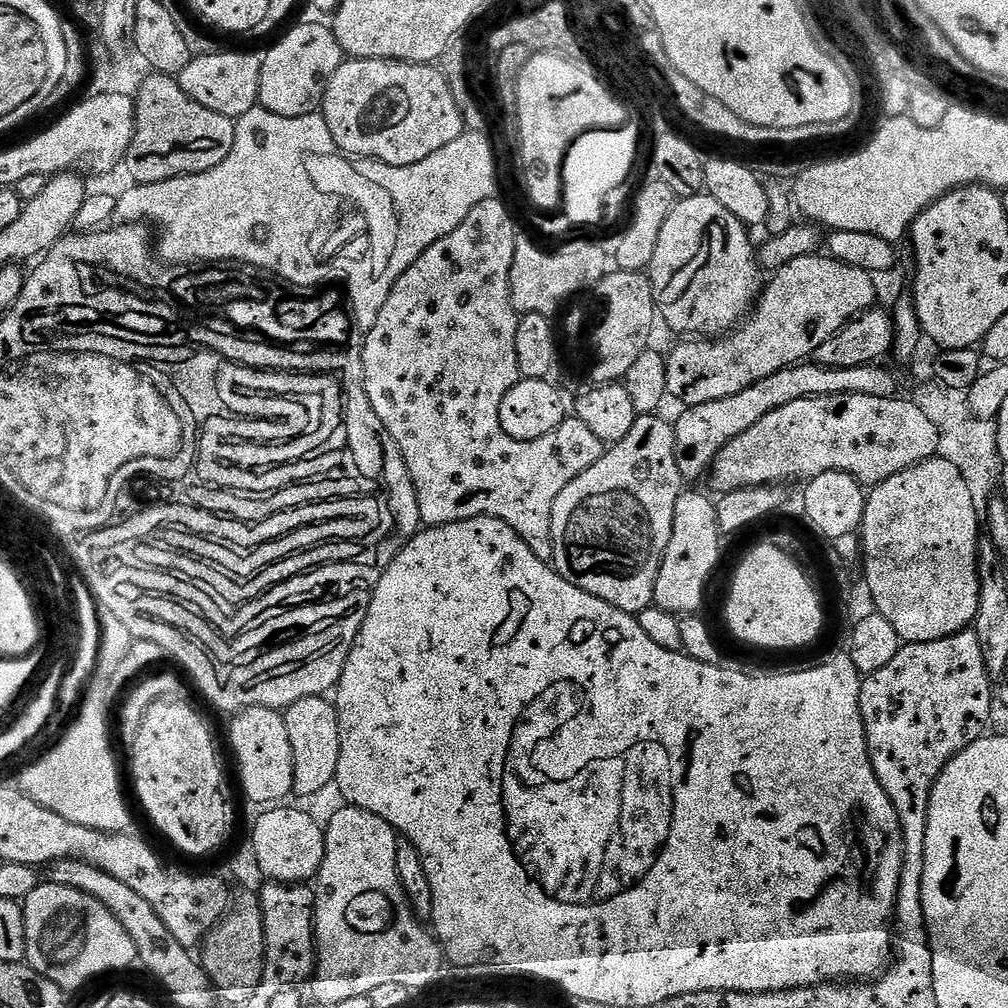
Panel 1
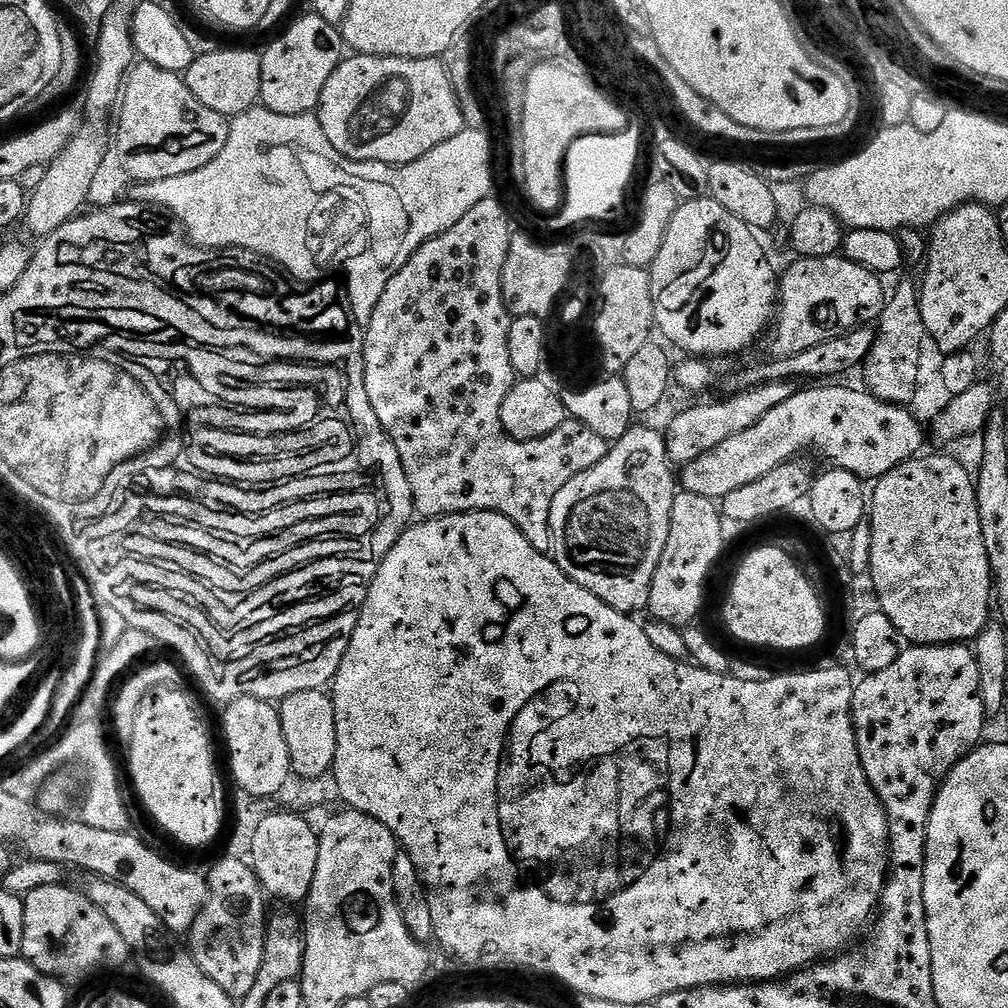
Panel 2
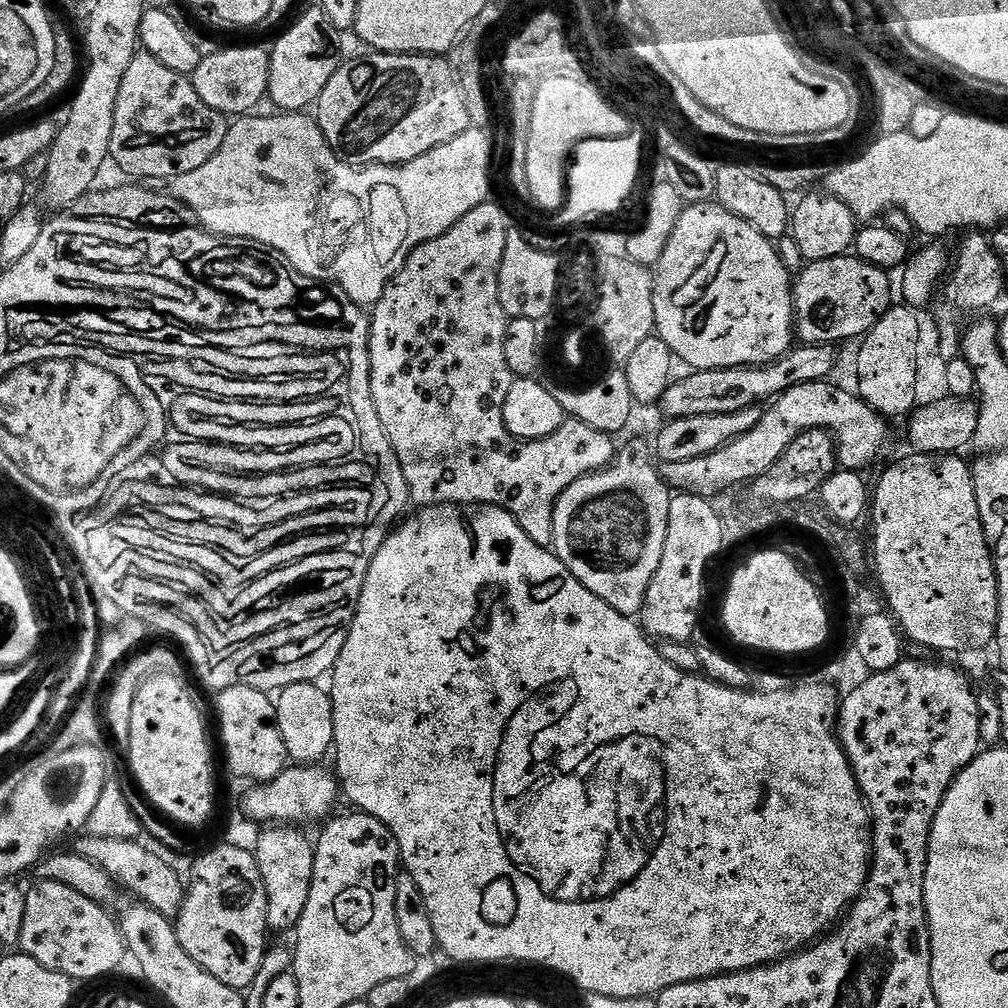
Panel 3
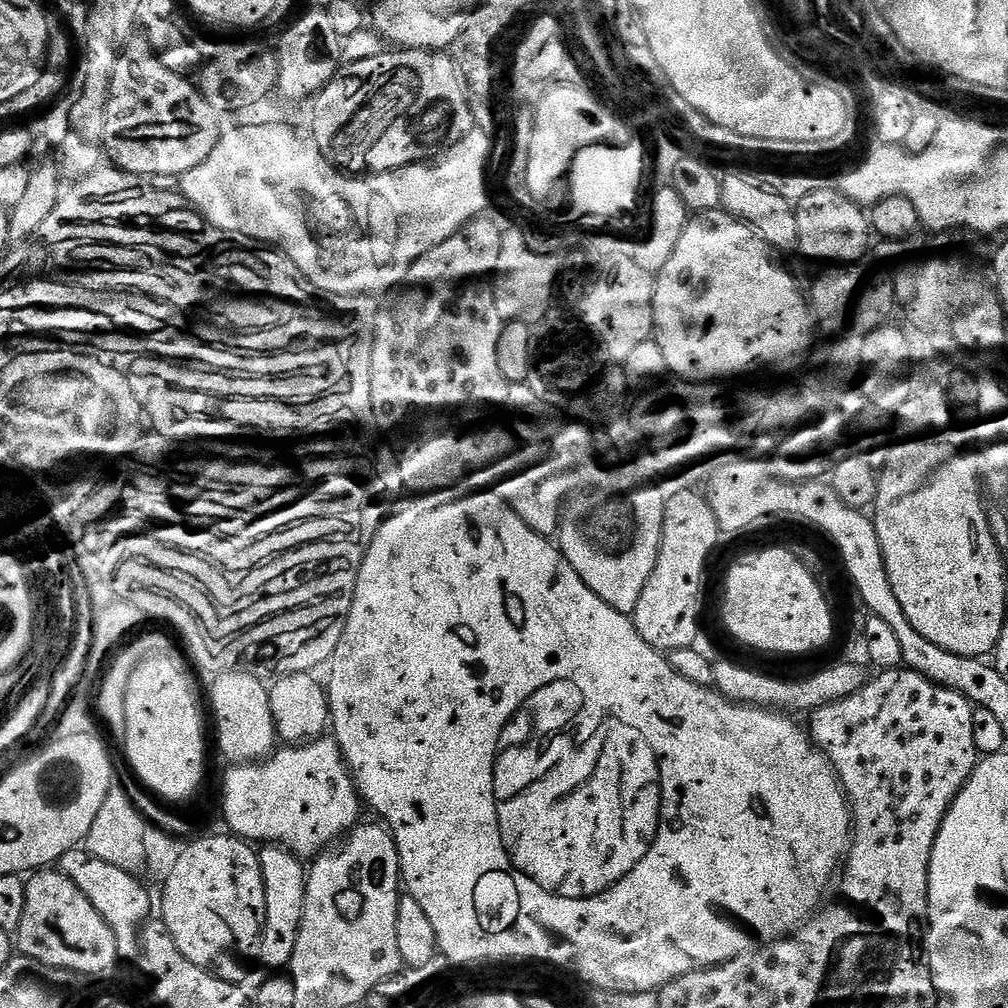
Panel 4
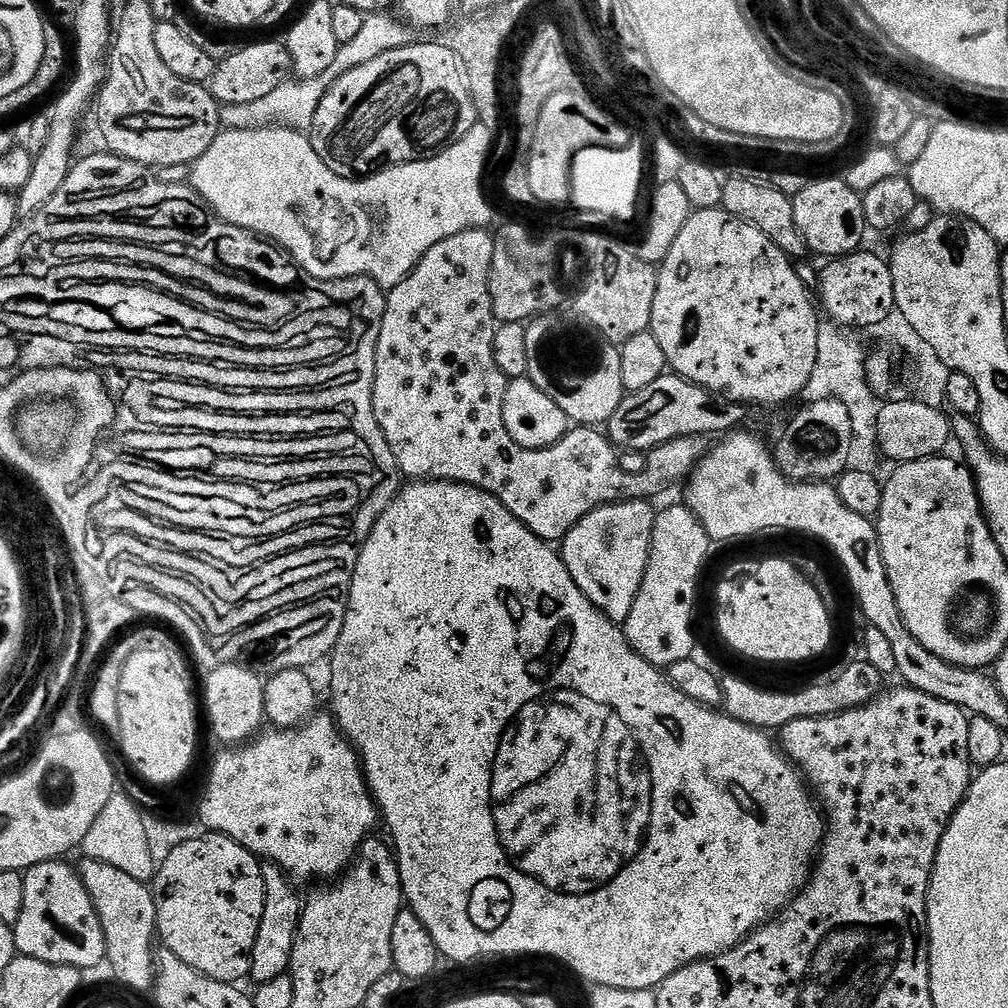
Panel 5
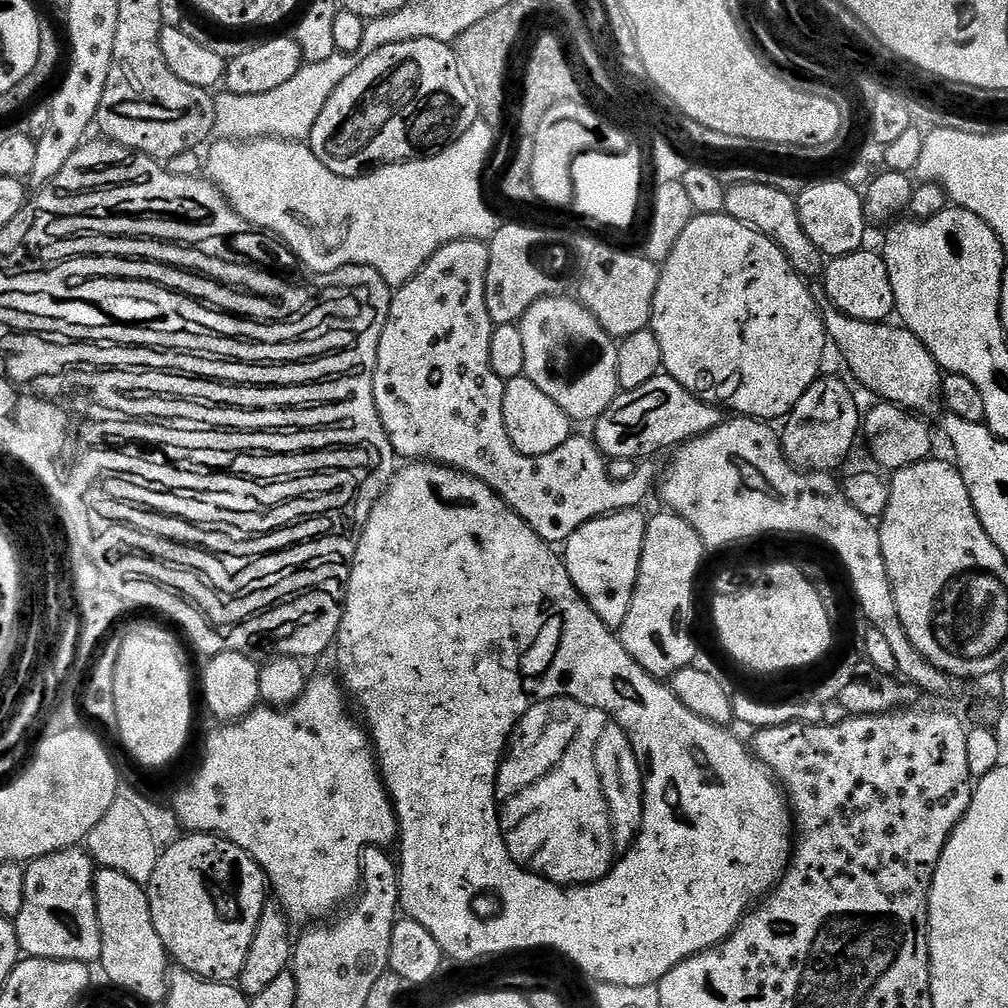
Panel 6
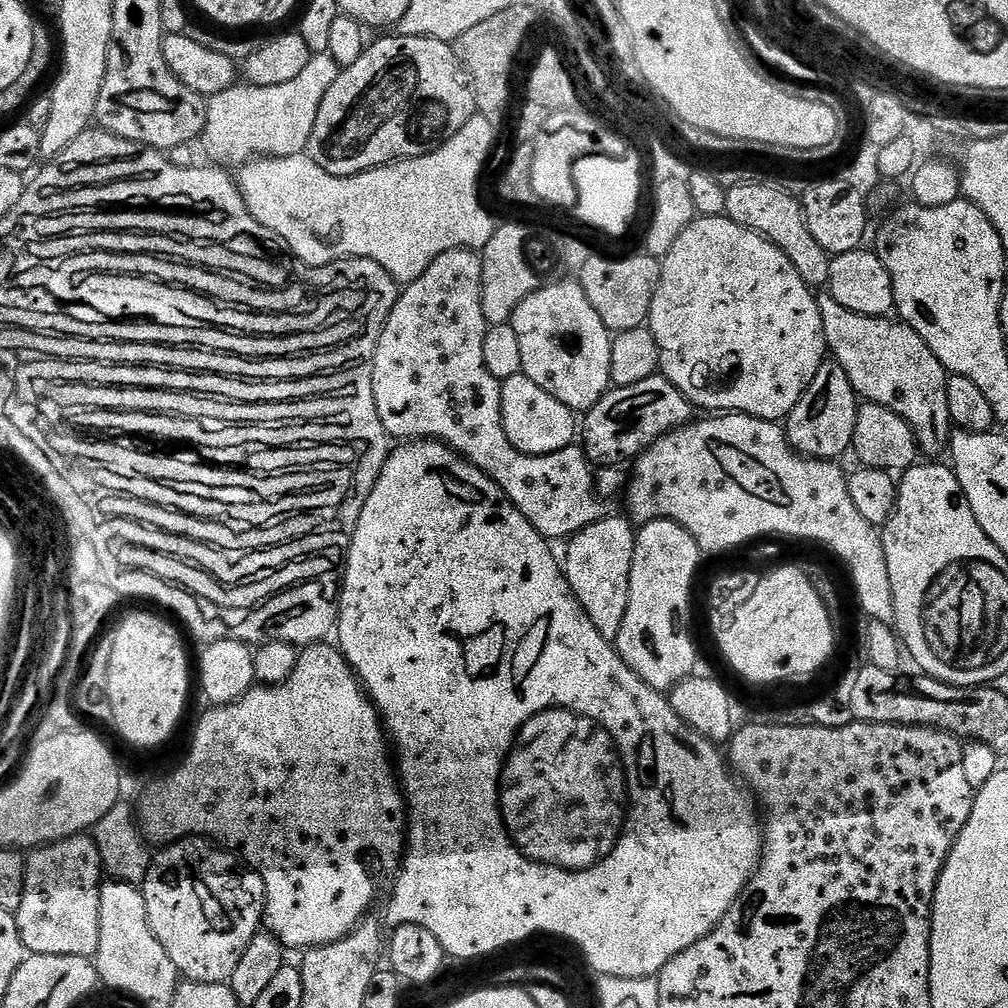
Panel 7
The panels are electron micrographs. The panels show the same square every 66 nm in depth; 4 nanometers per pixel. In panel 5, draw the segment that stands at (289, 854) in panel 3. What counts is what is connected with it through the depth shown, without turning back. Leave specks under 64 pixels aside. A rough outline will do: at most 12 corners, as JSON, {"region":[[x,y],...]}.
{"region":[[261,863],[262,922],[250,980],[289,975],[302,896],[276,864]]}

